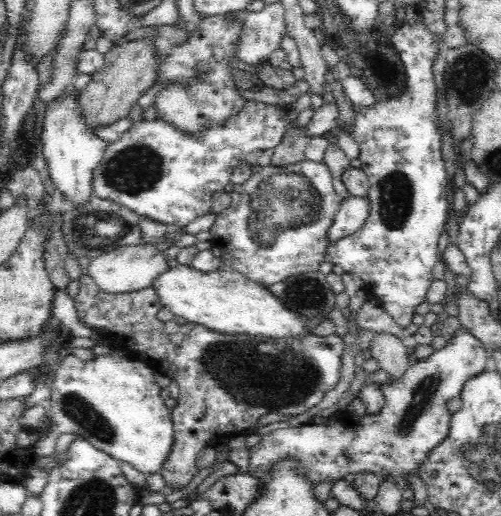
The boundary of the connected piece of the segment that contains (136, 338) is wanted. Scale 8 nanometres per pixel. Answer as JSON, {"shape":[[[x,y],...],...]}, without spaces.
{"shape":[[[86,273],[82,274],[79,278],[80,290],[78,291],[77,297],[74,299],[75,310],[77,311],[78,318],[87,323],[93,323],[95,327],[99,327],[101,333],[107,333],[107,335],[117,335],[119,341],[121,341],[121,349],[125,349],[128,355],[131,355],[132,359],[144,361],[149,367],[151,367],[155,373],[161,373],[161,375],[167,375],[171,379],[175,380],[180,388],[180,395],[177,399],[177,405],[174,406],[171,412],[171,422],[173,422],[173,445],[171,445],[171,451],[169,451],[166,461],[163,461],[161,465],[161,471],[159,474],[162,475],[165,485],[171,487],[171,489],[180,489],[185,487],[195,474],[198,473],[197,467],[195,467],[195,459],[197,459],[197,453],[203,449],[203,447],[209,447],[209,445],[215,445],[219,439],[223,437],[232,437],[235,434],[242,432],[245,433],[247,427],[252,427],[255,421],[259,420],[259,417],[267,415],[267,413],[283,413],[283,415],[299,415],[305,411],[311,409],[321,402],[324,395],[333,390],[340,377],[341,371],[341,355],[343,355],[343,341],[342,337],[337,333],[329,335],[328,337],[304,337],[303,341],[298,339],[278,339],[277,338],[265,338],[259,336],[248,336],[248,335],[231,335],[217,333],[207,327],[187,322],[185,325],[178,325],[174,321],[157,321],[157,293],[152,287],[141,289],[139,291],[130,293],[106,293],[103,292],[89,277]]]}

